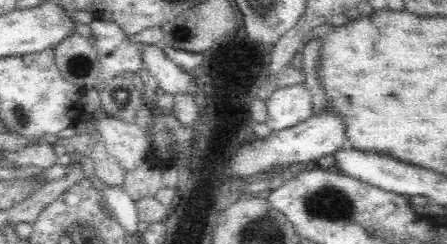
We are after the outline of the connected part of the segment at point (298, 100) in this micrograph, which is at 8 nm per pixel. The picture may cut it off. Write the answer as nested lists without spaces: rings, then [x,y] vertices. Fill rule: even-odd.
[[[307,83],[280,87],[266,98],[266,124],[273,131],[280,131],[314,115],[312,110],[312,93]]]

